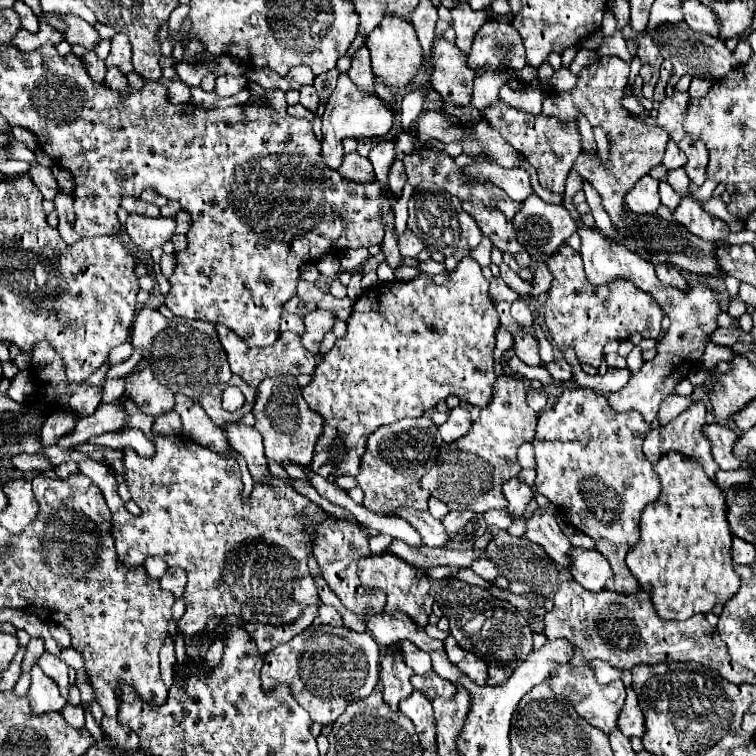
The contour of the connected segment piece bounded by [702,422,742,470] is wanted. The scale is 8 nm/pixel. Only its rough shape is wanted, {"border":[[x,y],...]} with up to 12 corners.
{"border":[[724,424],[702,426],[720,470],[738,470],[732,456],[738,438]]}

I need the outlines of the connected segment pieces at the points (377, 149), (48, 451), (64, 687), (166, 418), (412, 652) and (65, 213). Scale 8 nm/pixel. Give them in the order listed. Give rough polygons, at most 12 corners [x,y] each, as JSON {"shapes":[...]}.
{"shapes":[[[382,138],[368,154],[376,178],[386,184],[396,138]],[[53,445],[42,451],[56,467],[70,460],[82,462],[82,452],[76,448],[62,448]],[[50,652],[36,664],[46,676],[58,684],[68,700],[68,666],[62,658]],[[176,412],[156,418],[156,434],[178,434],[182,430]],[[398,640],[402,660],[416,674],[432,670],[430,656],[408,640]],[[60,192],[54,198],[58,232],[64,242],[74,244],[80,236],[72,232],[72,196]]]}

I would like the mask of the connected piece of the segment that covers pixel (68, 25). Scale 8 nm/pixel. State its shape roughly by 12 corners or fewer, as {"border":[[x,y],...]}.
{"border":[[48,16],[54,28],[66,30],[70,44],[94,52],[98,32],[78,16]]}

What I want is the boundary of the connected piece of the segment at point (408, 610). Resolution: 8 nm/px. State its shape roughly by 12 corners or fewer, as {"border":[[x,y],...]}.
{"border":[[390,556],[358,562],[364,590],[386,594],[384,612],[404,612],[426,628],[426,576]]}

